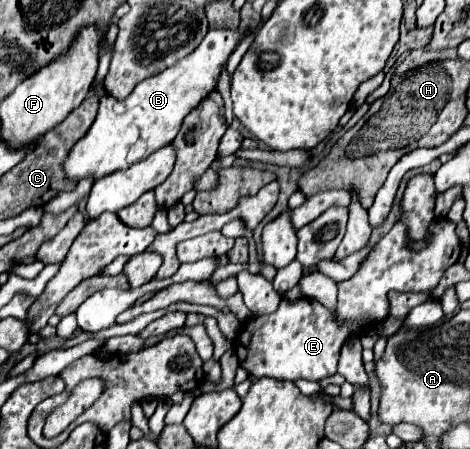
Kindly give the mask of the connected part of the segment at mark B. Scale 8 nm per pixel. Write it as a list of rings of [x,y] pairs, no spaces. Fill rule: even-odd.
[[[209,30],[195,52],[179,60],[175,66],[163,70],[161,74],[139,82],[127,100],[119,102],[111,96],[103,96],[99,114],[89,132],[79,142],[75,142],[75,146],[63,160],[61,168],[65,172],[65,178],[73,182],[79,182],[83,178],[99,180],[101,176],[125,170],[137,160],[145,160],[149,154],[163,148],[165,144],[171,144],[181,128],[185,114],[195,104],[199,104],[201,98],[217,88],[219,72],[241,38],[241,30]]]

